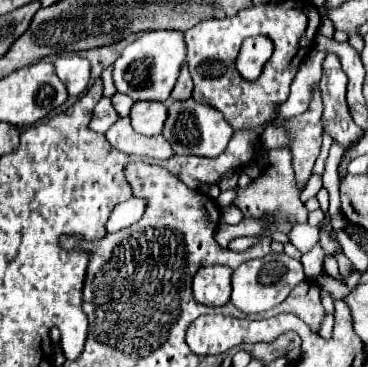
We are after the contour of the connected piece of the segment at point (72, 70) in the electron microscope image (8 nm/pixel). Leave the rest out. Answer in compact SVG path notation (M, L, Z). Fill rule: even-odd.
M73 54L73 56L57 56L55 62L55 72L61 78L61 82L67 86L69 96L79 96L87 88L89 82L89 72L91 66L85 58Z

